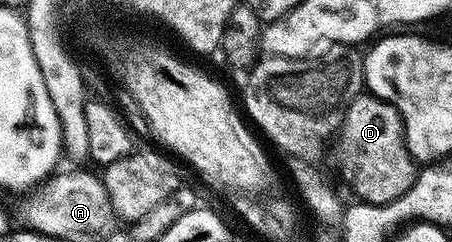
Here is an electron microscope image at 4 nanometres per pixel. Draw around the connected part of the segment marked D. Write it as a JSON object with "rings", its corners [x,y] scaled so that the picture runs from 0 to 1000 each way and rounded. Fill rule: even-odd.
{"rings":[[[805,388],[808,397],[790,397],[781,417],[770,417],[768,442],[761,450],[763,500],[750,512],[750,545],[754,529],[754,727],[772,756],[772,777],[783,793],[792,831],[812,843],[863,843],[874,818],[883,818],[892,802],[900,802],[900,785],[909,785],[909,769],[923,748],[923,719],[927,707],[925,682],[918,674],[912,645],[905,636],[905,607],[896,595],[896,529],[887,512],[887,475],[874,455],[874,438],[865,438],[854,413],[841,413],[836,397],[823,388]]]}

